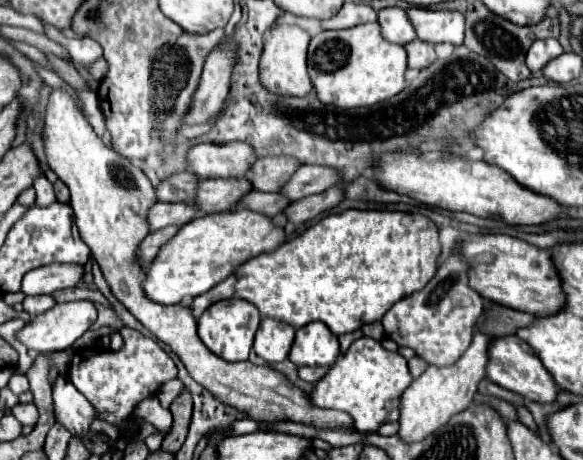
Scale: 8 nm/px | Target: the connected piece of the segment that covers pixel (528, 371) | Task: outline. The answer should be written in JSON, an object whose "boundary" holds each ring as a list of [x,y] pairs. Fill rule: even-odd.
{"boundary":[[[510,335],[510,337],[502,337],[502,339],[492,341],[486,375],[496,385],[510,389],[510,391],[522,395],[524,399],[530,399],[536,403],[552,403],[558,395],[558,385],[556,385],[554,377],[542,365],[540,357],[536,357],[534,349],[530,349],[530,345],[526,341],[522,341],[518,335]]]}

